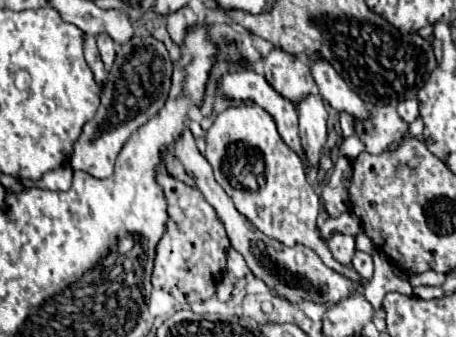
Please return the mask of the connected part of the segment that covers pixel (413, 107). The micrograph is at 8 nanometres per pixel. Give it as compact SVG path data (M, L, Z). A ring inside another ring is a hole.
M405 99L405 101L401 101L397 105L397 113L399 113L399 117L403 121L413 123L417 119L417 115L419 115L419 103L417 103L417 99Z

